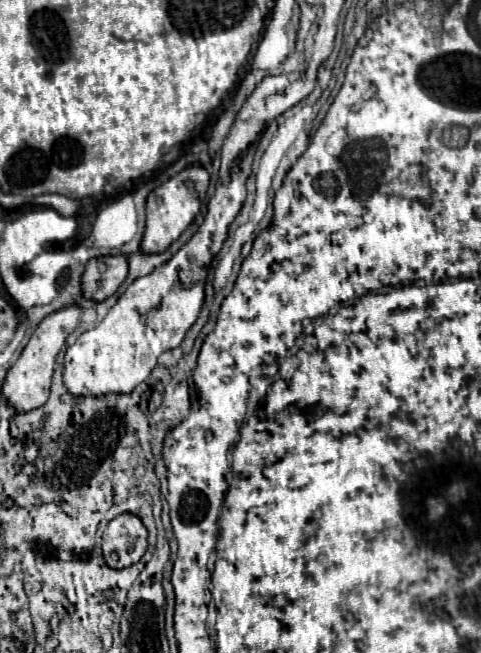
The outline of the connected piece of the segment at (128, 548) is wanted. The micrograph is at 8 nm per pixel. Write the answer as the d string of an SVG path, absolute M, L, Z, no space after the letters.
M119 514L103 532L103 558L109 568L127 568L147 550L147 530L133 514Z

